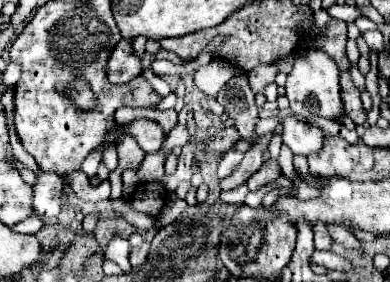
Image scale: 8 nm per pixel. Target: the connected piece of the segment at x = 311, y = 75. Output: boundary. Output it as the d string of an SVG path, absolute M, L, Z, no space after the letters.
M300 49L294 59L294 67L286 79L286 97L290 107L302 119L308 117L340 117L342 115L342 99L340 99L340 85L338 85L338 65L332 61L328 53L322 49Z

